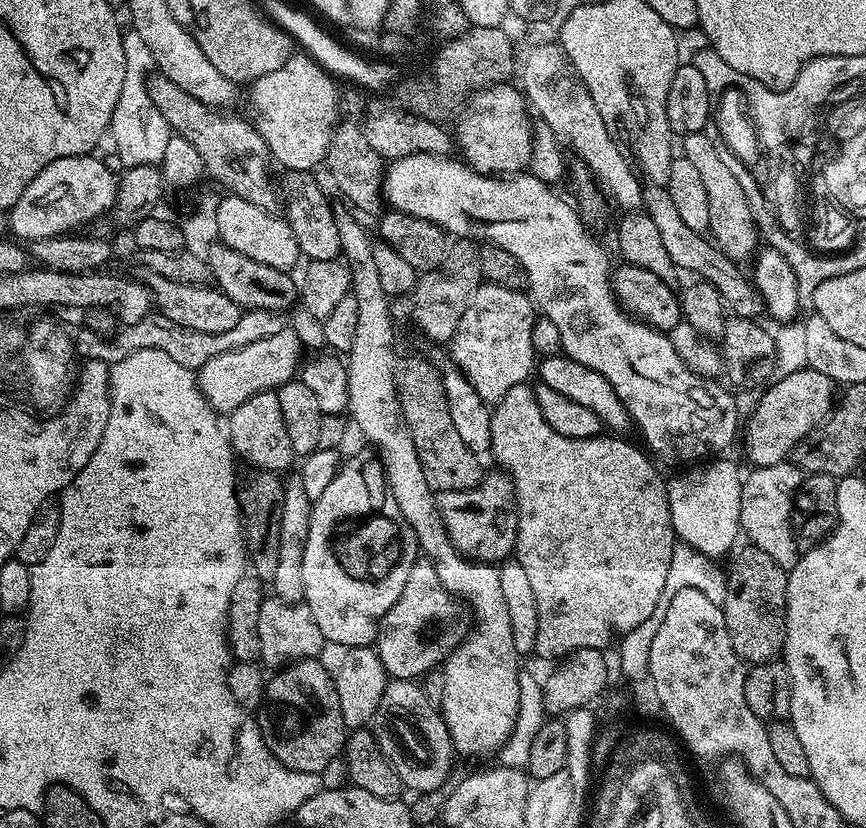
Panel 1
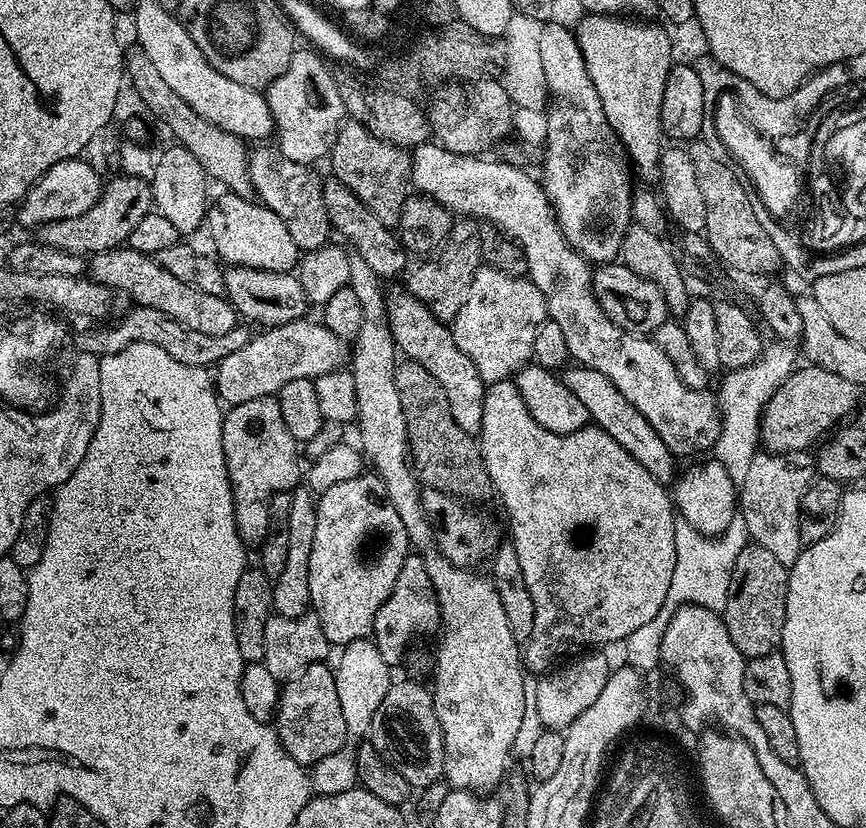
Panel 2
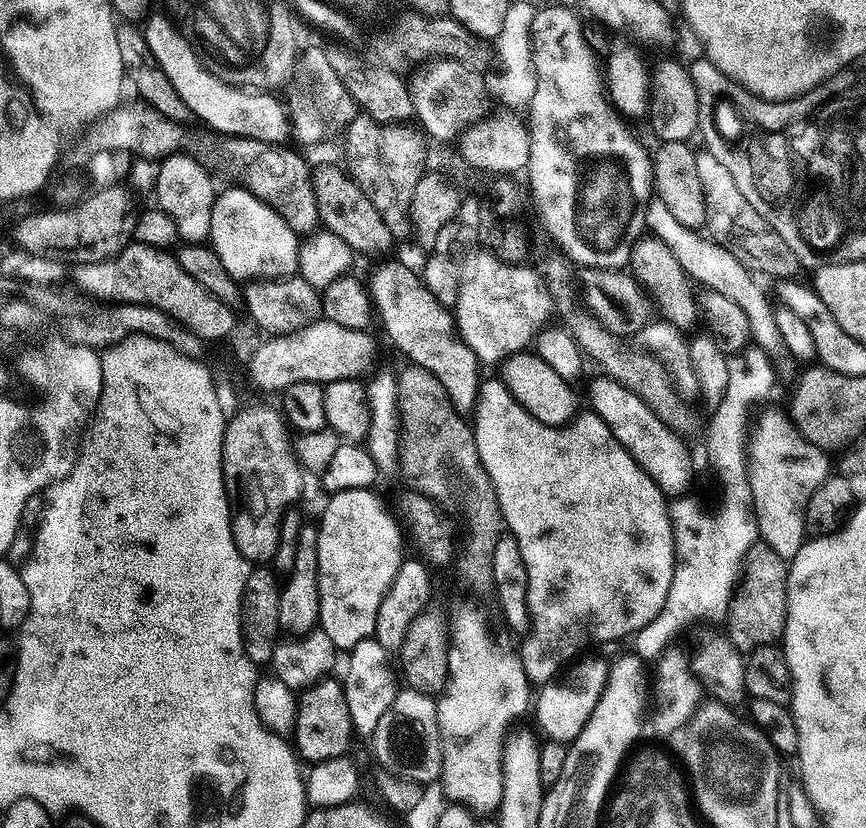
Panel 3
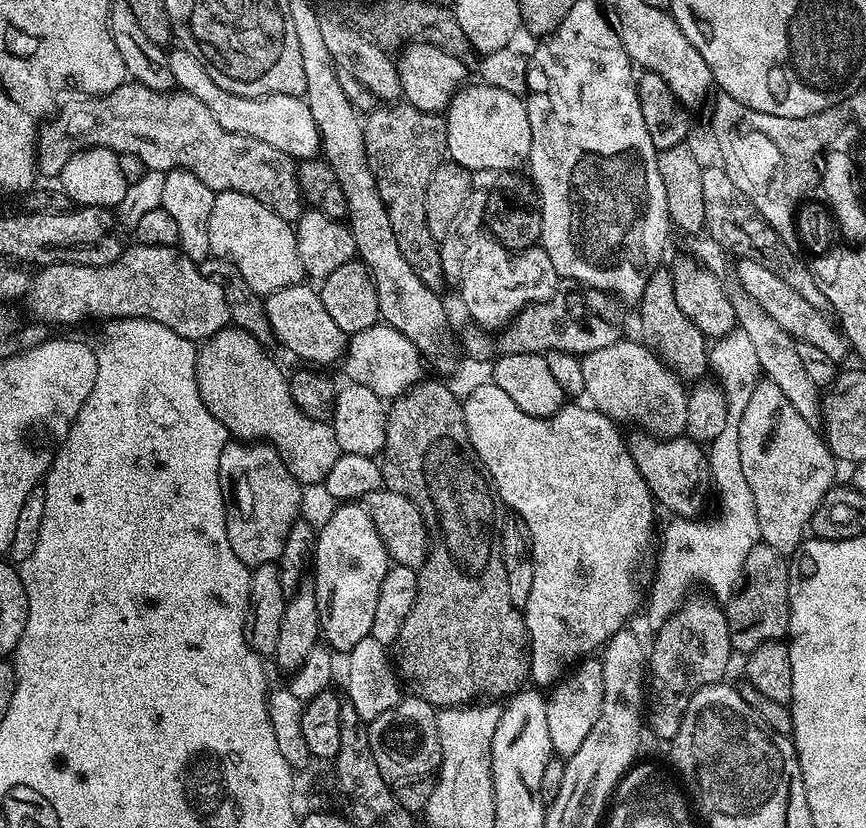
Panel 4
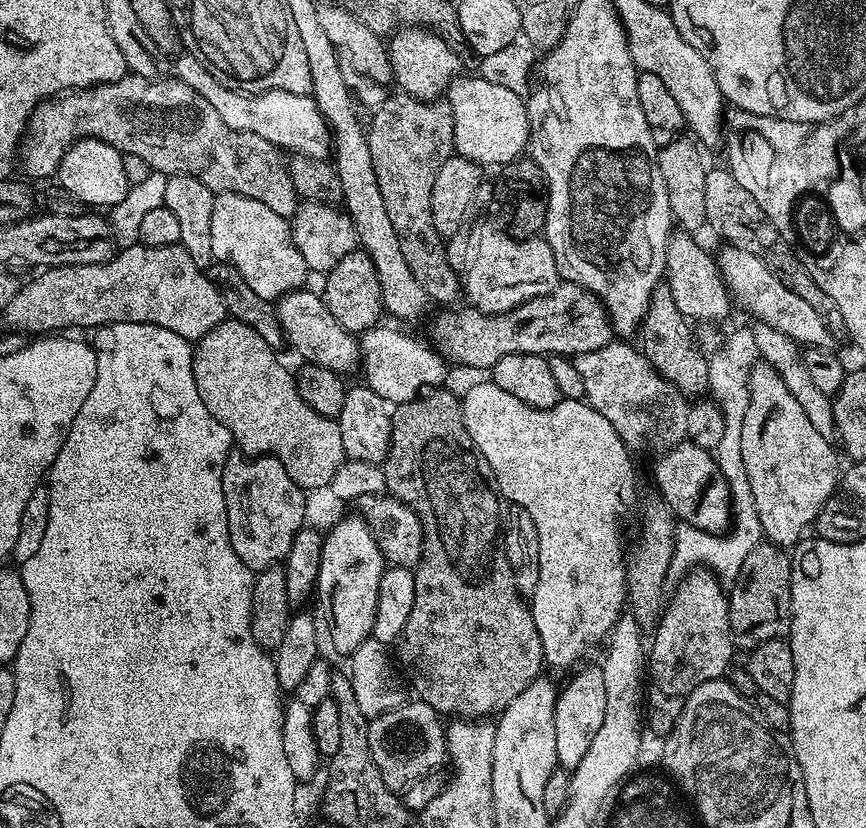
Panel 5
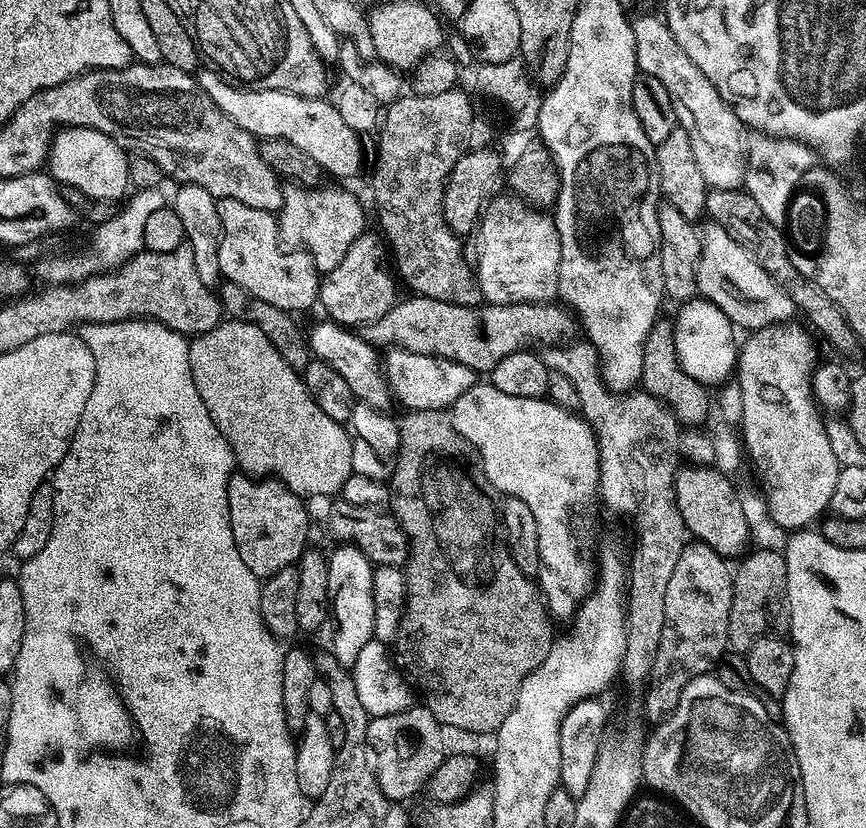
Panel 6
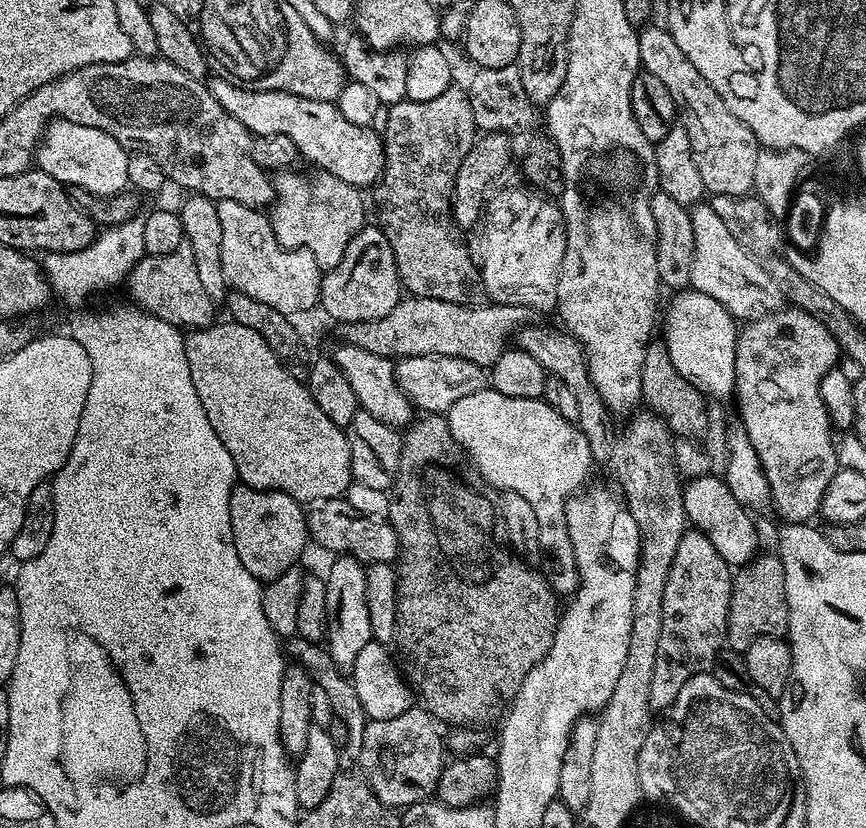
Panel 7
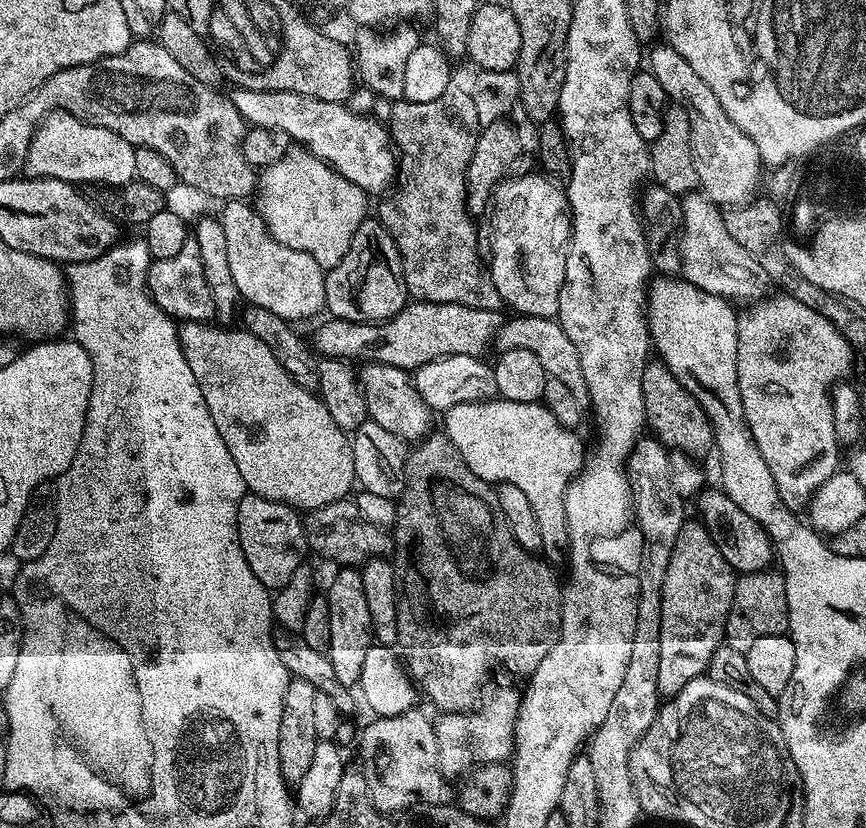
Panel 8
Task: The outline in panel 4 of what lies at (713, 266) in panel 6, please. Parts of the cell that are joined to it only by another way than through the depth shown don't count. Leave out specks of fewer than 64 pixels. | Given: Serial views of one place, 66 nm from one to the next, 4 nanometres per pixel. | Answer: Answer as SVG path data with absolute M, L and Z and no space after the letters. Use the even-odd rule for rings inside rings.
M741 259L737 264L738 266L738 284L739 287L743 288L762 308L764 308L766 314L770 318L776 320L786 332L790 333L793 338L796 340L804 340L810 342L812 346L818 348L822 351L822 354L826 355L826 358L830 358L832 363L840 364L841 361L845 358L847 352L850 352L850 346L847 340L844 339L843 333L835 326L835 323L829 318L829 320L824 316L826 315L821 309L811 306L810 302L806 298L802 298L796 290L791 289L782 278L778 275L771 273L770 270L767 270L764 266L759 266L758 263L753 260Z

